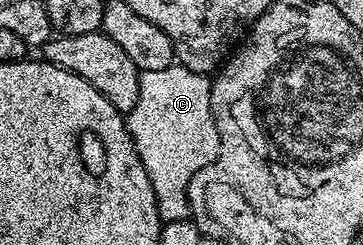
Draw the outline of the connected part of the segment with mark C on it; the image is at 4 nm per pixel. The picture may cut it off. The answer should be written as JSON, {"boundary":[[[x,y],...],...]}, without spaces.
{"boundary":[[[174,64],[159,72],[141,71],[139,101],[127,115],[139,160],[151,176],[162,223],[183,222],[190,217],[187,188],[191,178],[219,156],[221,141],[211,108],[211,82],[199,72]]]}

